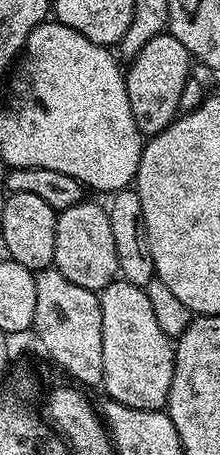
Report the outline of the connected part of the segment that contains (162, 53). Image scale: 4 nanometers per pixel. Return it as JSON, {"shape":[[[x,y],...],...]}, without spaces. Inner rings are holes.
{"shape":[[[167,31],[148,39],[148,43],[140,47],[129,65],[125,70],[126,90],[136,127],[143,135],[164,131],[179,116],[178,104],[182,101],[182,92],[186,89],[186,80],[190,77],[190,65],[192,66],[190,53]]]}

